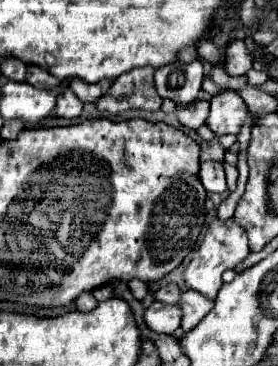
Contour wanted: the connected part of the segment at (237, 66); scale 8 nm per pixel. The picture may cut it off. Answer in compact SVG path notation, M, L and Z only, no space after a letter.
M234 39L226 49L226 73L246 75L252 69L254 59L248 55L242 39Z

